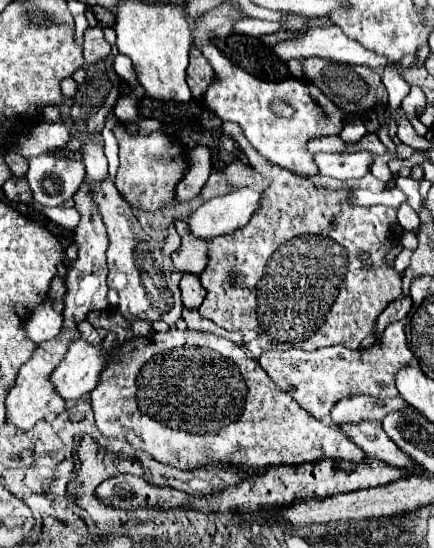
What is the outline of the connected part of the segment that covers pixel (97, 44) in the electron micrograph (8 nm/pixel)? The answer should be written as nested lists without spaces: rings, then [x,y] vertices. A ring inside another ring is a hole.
[[[88,27],[84,33],[84,59],[86,63],[94,63],[106,59],[110,55],[110,45],[106,43],[100,27]]]

